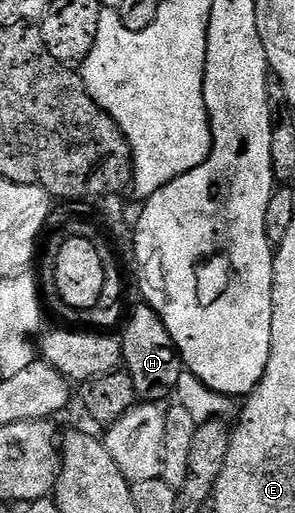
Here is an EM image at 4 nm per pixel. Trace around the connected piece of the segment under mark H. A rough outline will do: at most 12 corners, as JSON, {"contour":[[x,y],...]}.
{"contour":[[147,303],[124,325],[122,365],[137,398],[177,392],[180,350]]}

